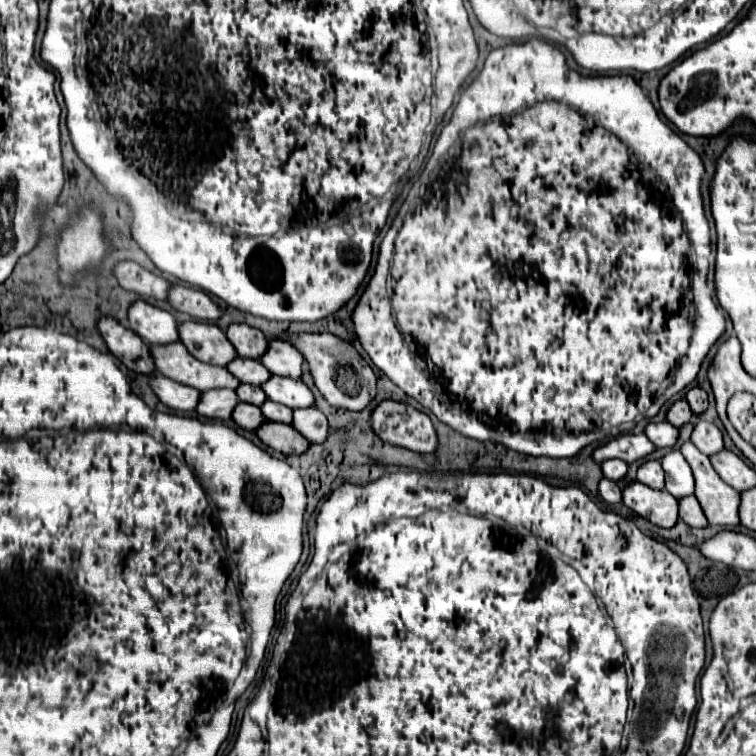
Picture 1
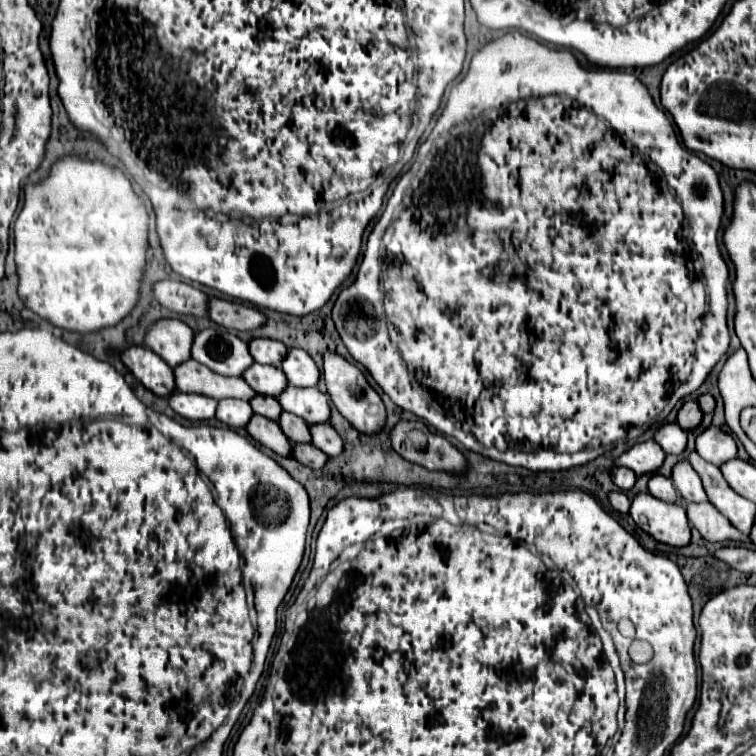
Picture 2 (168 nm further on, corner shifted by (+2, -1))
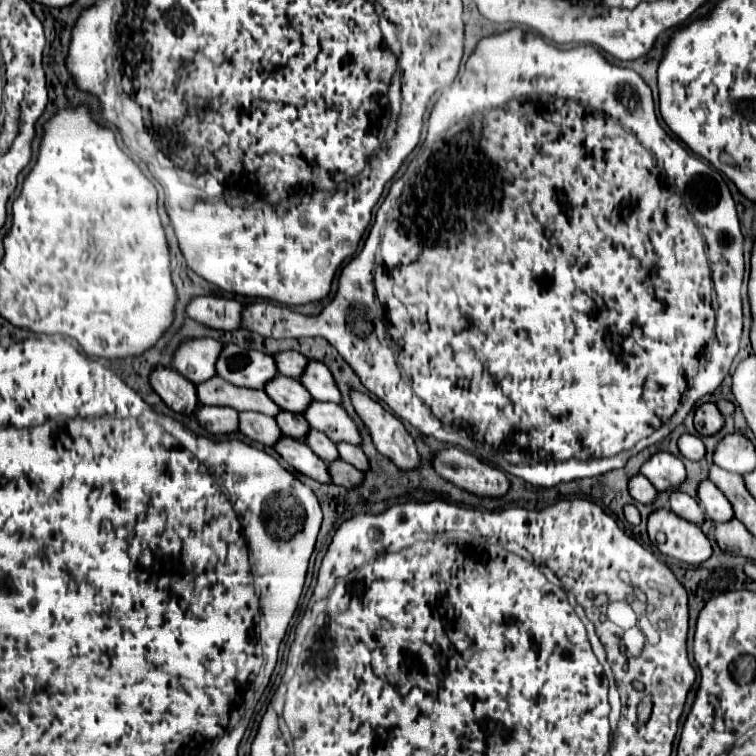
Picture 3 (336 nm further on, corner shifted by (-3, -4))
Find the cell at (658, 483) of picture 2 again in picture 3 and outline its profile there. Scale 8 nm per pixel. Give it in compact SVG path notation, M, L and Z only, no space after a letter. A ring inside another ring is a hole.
M673 490L673 492L671 492L671 496L669 496L669 506L671 506L671 510L673 510L677 516L681 516L681 518L693 522L693 524L701 524L701 522L705 520L703 510L701 510L701 506L697 504L697 500L691 498L691 496L687 496L687 494L681 492L681 490Z

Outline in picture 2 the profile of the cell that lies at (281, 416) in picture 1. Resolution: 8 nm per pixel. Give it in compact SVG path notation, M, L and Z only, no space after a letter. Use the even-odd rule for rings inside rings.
M284 411L284 415L280 415L278 423L280 423L282 431L292 439L292 443L310 443L312 441L310 427L308 427L308 423L304 423L304 419Z

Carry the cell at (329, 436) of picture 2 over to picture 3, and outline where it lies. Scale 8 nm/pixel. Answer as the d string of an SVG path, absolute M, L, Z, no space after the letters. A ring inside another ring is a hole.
M339 442L337 444L337 450L339 450L339 458L353 464L357 470L367 470L367 458L363 454L363 450L359 446L353 446L353 444L347 444L347 442Z

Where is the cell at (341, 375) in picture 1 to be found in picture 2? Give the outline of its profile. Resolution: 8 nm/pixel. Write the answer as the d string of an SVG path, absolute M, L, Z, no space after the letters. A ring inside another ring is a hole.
M326 353L324 355L324 379L326 379L326 387L328 387L332 403L352 423L354 429L358 429L364 435L380 435L384 431L386 427L384 403L380 395L368 385L362 371L354 363L346 361L344 357L336 353Z

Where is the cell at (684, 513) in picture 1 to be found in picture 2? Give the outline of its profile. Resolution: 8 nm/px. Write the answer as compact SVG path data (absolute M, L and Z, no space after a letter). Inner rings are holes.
M690 503L686 513L690 525L696 527L700 535L710 543L724 543L724 541L750 543L750 537L732 527L732 523L712 503Z

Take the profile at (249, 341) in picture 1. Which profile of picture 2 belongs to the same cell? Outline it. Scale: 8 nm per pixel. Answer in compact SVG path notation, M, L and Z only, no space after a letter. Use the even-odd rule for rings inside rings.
M254 339L250 345L252 357L256 359L256 363L262 365L280 365L288 353L288 347L280 341L272 341L272 339Z

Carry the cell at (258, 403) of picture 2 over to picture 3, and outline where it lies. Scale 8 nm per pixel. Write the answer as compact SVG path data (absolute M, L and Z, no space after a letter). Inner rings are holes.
M281 410L281 414L277 414L275 422L277 422L277 426L281 426L281 432L285 436L299 438L299 440L303 440L309 430L309 424L301 414L289 414L287 410Z

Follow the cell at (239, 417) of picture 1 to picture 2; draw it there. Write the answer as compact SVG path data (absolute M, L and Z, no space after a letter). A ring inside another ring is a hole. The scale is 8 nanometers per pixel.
M254 415L252 423L246 427L246 431L264 447L272 449L280 457L292 459L292 441L282 433L280 425L276 421L264 419L260 415Z

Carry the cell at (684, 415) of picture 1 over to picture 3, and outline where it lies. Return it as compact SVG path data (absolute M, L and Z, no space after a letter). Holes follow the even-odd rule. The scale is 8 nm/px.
M705 402L705 404L697 406L693 422L695 422L695 428L697 428L699 434L709 436L709 434L715 434L715 432L721 430L723 416L719 414L719 410L713 402Z

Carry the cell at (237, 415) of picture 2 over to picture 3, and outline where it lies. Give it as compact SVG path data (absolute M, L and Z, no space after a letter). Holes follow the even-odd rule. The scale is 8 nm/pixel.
M239 412L239 430L255 442L265 446L273 446L281 438L281 430L277 422L265 414Z

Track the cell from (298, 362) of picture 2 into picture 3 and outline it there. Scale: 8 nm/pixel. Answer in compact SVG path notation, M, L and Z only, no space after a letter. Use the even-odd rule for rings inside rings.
M309 360L309 366L305 366L305 374L301 374L299 382L309 390L313 400L341 404L341 392L337 390L333 376L323 362Z

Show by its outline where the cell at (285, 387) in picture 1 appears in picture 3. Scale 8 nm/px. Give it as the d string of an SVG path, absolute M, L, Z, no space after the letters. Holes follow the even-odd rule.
M313 400L309 404L309 410L305 410L303 418L309 422L311 428L327 434L327 438L331 438L333 442L349 442L355 446L361 444L361 436L357 432L355 422L339 404Z

